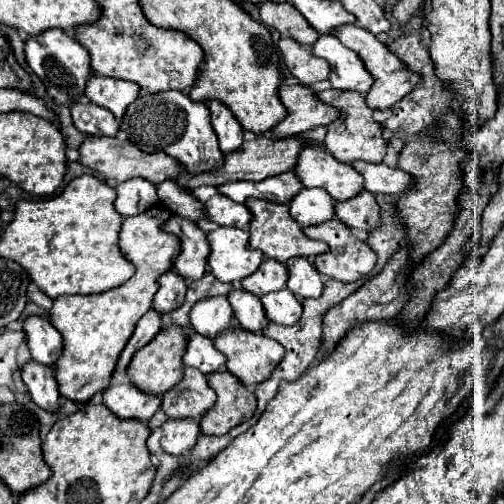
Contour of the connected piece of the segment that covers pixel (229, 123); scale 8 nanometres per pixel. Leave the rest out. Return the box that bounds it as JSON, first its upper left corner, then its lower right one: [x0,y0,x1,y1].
[208,100,244,154]

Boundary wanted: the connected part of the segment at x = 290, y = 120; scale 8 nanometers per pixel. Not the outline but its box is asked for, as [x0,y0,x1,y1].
[274,84,340,138]

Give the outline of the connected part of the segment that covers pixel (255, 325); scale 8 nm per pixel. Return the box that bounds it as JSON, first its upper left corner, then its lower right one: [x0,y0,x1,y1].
[228,288,270,332]

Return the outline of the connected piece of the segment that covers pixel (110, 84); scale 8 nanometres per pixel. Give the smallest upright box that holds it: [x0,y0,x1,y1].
[86,74,140,120]

